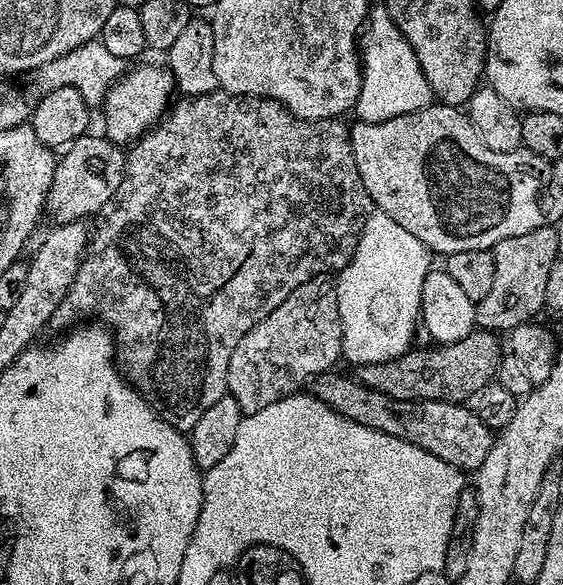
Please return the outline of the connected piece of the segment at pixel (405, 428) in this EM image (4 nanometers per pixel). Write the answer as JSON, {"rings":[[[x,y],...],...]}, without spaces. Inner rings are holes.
{"rings":[[[337,370],[324,372],[322,376],[317,376],[311,381],[312,395],[322,400],[332,412],[338,412],[349,420],[354,420],[359,426],[367,426],[376,432],[391,434],[403,442],[411,442],[447,462],[451,466],[460,468],[462,473],[476,473],[477,467],[487,458],[487,454],[493,446],[495,439],[494,429],[489,428],[477,417],[476,411],[464,403],[448,404],[442,400],[404,400],[403,398],[391,398],[379,390],[371,390],[363,386],[352,375],[340,376]]]}

